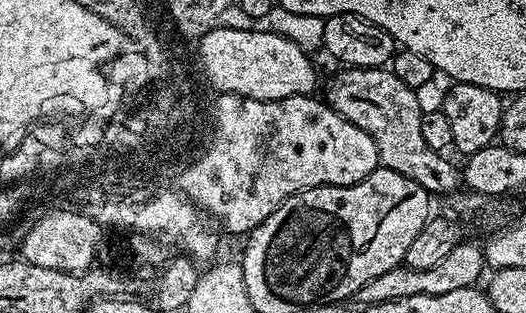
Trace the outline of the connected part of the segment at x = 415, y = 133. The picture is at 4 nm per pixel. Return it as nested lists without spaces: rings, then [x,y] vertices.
[[[351,67],[343,71],[340,77],[332,79],[331,86],[328,87],[327,94],[325,94],[325,100],[334,113],[349,119],[349,123],[361,127],[361,131],[365,131],[371,136],[373,143],[377,143],[379,163],[382,168],[392,169],[413,179],[432,195],[438,195],[438,193],[443,193],[442,195],[454,194],[461,185],[460,170],[456,166],[454,169],[446,161],[446,156],[443,153],[430,149],[421,136],[421,119],[425,109],[424,106],[419,106],[419,96],[420,94],[416,90],[405,87],[405,83],[401,83],[401,79],[397,79],[397,75],[391,72],[390,68],[357,69]]]

